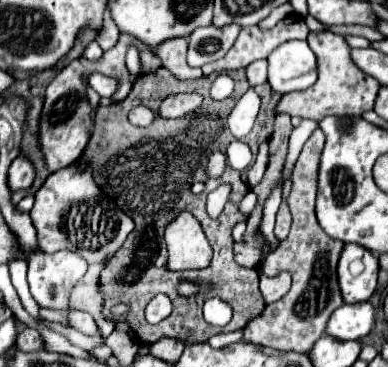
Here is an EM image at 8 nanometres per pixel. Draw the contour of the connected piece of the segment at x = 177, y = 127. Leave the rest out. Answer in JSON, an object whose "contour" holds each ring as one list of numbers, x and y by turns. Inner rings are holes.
{"contour":[[159,68,153,74,143,74,129,96,113,106,99,106,95,112,95,134,91,136,89,144,85,146,83,154,79,156,77,164,85,164,87,168,93,170,95,184,101,188,105,196,111,196,115,204,133,218,135,230,127,236,125,244,107,260,107,266,103,268,101,274,101,290,105,294,103,298,103,316,111,318,111,306,119,302,131,304,131,310,127,314,127,322,131,332,137,336,141,344,153,344,163,336,183,340,185,346,189,344,199,344,207,342,213,334,221,332,235,332,243,330,255,314,261,314,265,308,263,296,259,288,243,288,243,268,233,262,233,238,231,238,231,228,237,224,237,220,245,220,243,214,237,212,237,206,241,198,249,192,247,184,247,172,237,172,231,174,231,198,223,210,223,222,211,220,211,216,205,210,205,200,207,194,219,186,221,182,213,182,205,176,205,162,213,150,225,150,231,142,233,136,227,130,227,114,231,112,237,96,225,100,225,102,215,102,211,100,207,92,207,80,193,80,191,84,187,80,175,80,165,68],[179,92,199,92,203,96,201,106,185,114,177,120,167,120,163,116,157,116,151,126,147,128,135,128,127,120,127,112,133,106,149,106,151,110,159,110,161,98,167,98,167,94,179,94],[193,182,203,182,205,190,195,196,189,188],[183,210,189,210,199,224,203,226,203,232,215,252,211,264,207,270,197,270,197,272,169,272,165,268,167,254,163,248,163,230,165,226],[181,282,197,282,201,288,197,294,185,298,177,292,177,286],[155,294,167,294,171,304,173,304,173,314,165,318,159,324,149,324,143,316,147,302],[207,298,221,298,233,308,233,318,227,326,213,326,203,320,201,308]]}

